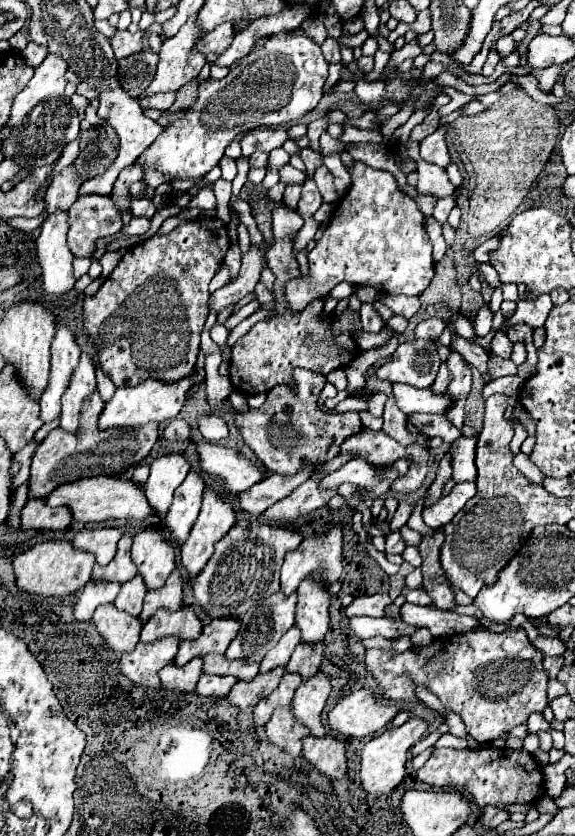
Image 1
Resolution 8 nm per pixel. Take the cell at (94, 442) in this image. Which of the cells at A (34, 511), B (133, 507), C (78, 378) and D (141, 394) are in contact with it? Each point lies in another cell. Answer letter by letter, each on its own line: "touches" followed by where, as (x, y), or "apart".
A: touches (36, 498)
B: touches (79, 479)
C: touches (80, 418)
D: touches (120, 427)

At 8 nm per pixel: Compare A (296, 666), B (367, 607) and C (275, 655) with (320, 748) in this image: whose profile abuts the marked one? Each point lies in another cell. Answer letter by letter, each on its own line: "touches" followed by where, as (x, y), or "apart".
A: apart
B: apart
C: apart

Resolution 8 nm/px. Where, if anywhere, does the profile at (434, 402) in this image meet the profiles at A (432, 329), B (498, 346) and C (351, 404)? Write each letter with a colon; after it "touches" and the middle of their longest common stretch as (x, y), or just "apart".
A: apart
B: apart
C: apart

